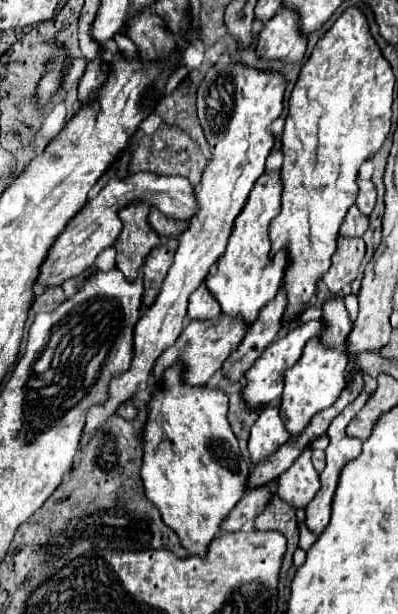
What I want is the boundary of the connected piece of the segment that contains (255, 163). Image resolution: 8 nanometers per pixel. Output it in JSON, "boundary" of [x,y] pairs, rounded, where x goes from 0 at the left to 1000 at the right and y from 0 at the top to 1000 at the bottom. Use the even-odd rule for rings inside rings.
{"boundary":[[[555,88],[495,140],[495,189],[530,248],[530,261],[520,264],[505,300],[495,306],[500,349],[485,352],[470,375],[455,378],[450,401],[440,407],[435,430],[415,450],[405,476],[339,531],[339,580],[329,599],[284,612],[274,622],[269,651],[224,668],[204,730],[214,730],[229,707],[254,697],[279,674],[294,671],[299,658],[319,655],[329,645],[339,645],[339,638],[374,632],[374,612],[384,612],[389,586],[450,550],[470,518],[480,476],[505,463],[525,436],[565,410],[590,355],[611,342],[641,293],[666,280],[666,261],[691,235],[681,202],[711,182],[716,140],[721,130],[706,117],[601,104],[601,98],[580,88]]]}

